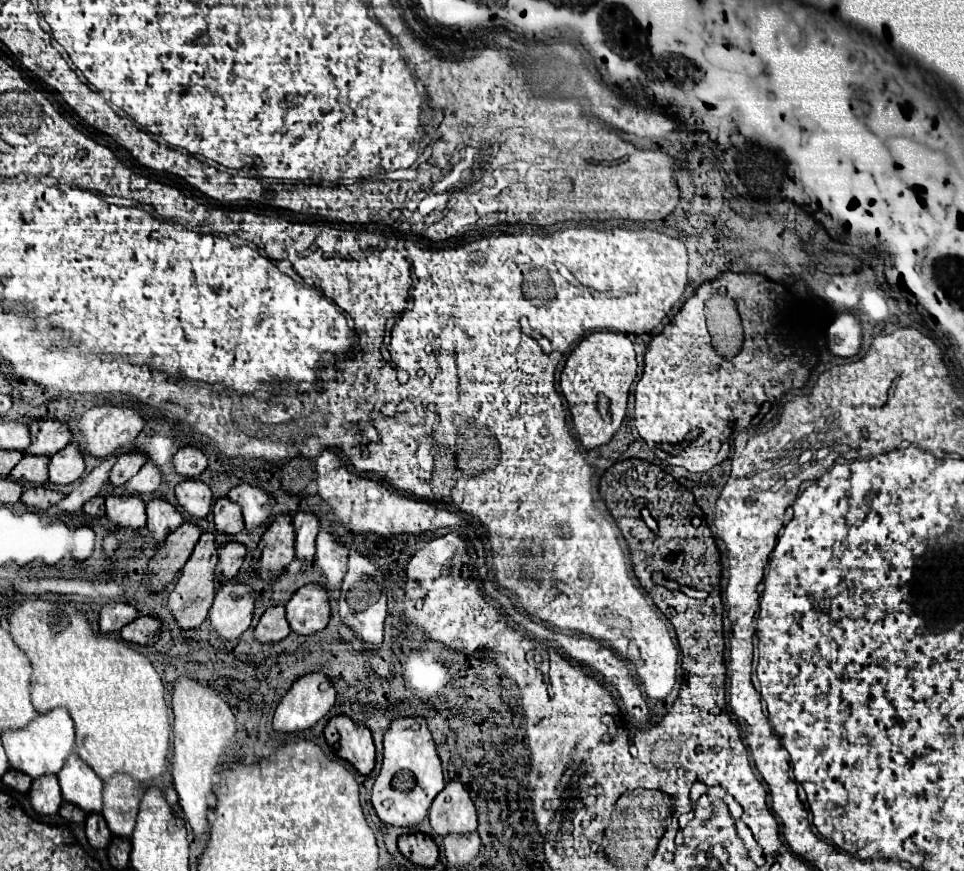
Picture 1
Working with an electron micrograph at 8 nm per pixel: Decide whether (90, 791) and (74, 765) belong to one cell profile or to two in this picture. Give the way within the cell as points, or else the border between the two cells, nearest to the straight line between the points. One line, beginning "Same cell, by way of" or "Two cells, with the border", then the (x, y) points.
Same cell, by way of (82, 778)

